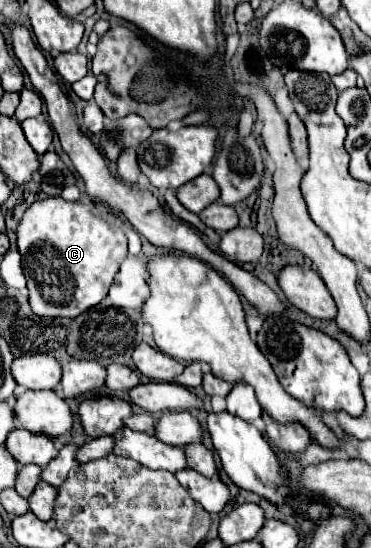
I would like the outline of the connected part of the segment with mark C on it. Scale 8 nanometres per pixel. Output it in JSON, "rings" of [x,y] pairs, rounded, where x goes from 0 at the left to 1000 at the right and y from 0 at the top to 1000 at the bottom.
{"rings":[[[127,359],[94,367],[46,414],[46,447],[78,527],[78,553],[105,578],[202,578],[261,557],[294,531],[332,473],[342,469],[342,432],[315,407],[315,392],[272,385],[251,367],[175,367]]]}

